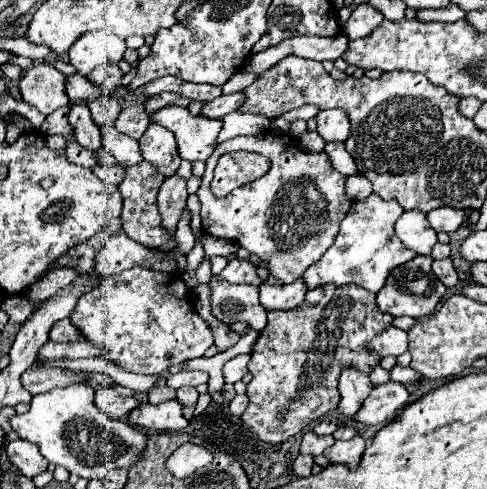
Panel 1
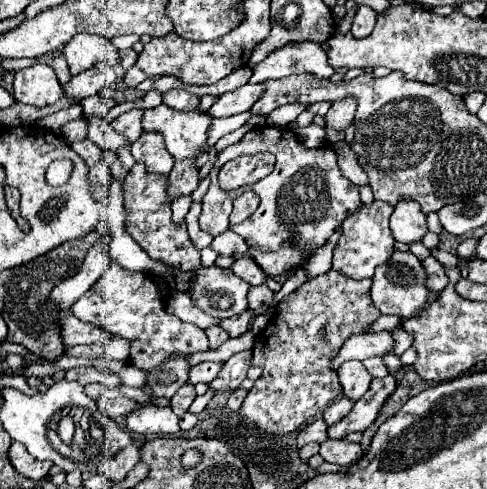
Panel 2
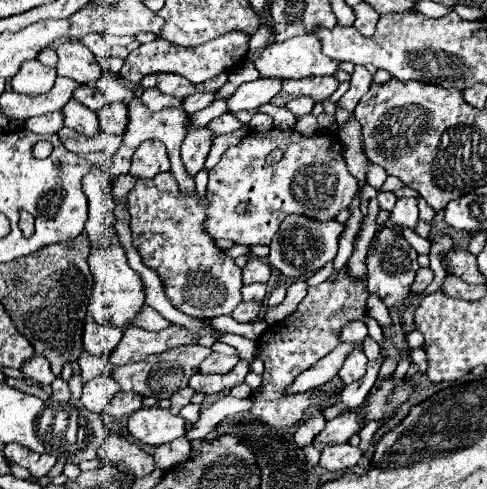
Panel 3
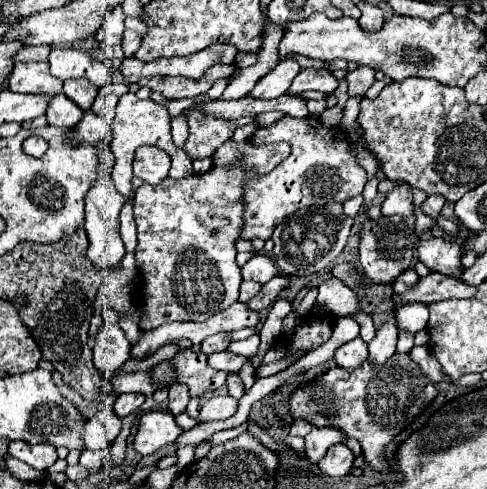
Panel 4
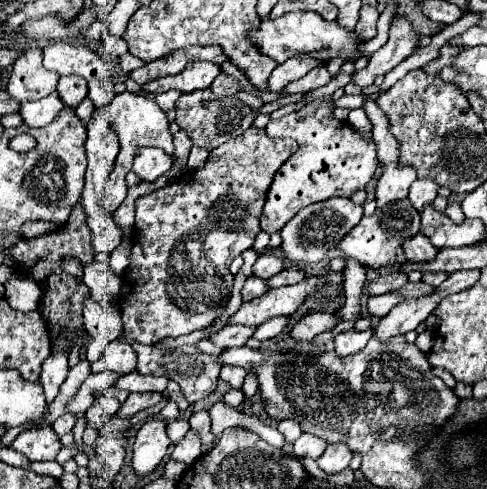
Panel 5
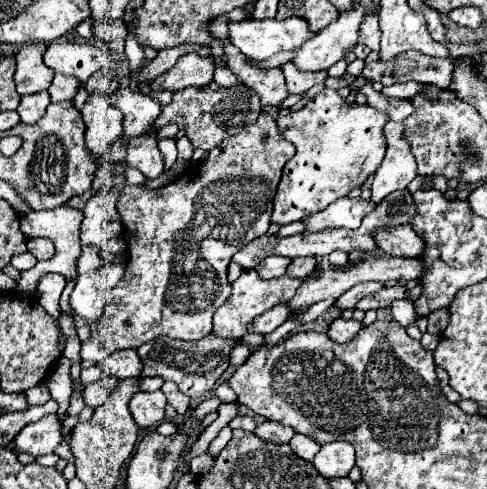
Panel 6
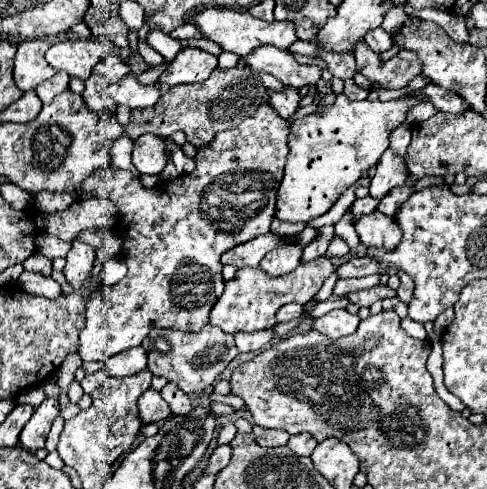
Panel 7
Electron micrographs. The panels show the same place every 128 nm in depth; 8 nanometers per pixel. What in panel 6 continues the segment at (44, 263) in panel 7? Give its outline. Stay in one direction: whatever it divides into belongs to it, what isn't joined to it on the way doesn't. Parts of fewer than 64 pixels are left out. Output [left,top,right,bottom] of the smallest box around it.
[12,252,66,318]

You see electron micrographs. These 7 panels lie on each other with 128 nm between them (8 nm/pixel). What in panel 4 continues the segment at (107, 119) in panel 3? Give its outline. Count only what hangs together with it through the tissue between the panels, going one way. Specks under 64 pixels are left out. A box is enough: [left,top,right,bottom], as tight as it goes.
[92,86,118,118]

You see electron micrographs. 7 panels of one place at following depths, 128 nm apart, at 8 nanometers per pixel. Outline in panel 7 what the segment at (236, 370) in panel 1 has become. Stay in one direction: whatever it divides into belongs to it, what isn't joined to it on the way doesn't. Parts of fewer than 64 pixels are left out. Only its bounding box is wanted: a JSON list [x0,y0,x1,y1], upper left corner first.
[142,324,238,394]

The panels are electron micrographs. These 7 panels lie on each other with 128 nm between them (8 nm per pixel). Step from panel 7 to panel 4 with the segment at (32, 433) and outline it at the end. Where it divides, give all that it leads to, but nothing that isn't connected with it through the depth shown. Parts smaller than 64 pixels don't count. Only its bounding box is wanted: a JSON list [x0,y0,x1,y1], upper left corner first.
[8,440,58,470]

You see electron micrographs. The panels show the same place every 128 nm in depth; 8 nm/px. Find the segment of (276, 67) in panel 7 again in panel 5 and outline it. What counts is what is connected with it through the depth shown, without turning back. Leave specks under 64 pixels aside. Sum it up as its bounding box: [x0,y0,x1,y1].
[282,66,332,94]

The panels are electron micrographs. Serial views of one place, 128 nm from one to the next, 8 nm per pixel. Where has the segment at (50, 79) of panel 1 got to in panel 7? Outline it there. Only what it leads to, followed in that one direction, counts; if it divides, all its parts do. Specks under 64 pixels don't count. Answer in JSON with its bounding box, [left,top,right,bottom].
[14,40,56,92]

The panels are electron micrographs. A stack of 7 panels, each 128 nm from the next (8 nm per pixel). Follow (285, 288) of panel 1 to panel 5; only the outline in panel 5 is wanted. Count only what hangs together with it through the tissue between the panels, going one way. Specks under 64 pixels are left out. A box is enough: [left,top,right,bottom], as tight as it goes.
[242,276,270,302]

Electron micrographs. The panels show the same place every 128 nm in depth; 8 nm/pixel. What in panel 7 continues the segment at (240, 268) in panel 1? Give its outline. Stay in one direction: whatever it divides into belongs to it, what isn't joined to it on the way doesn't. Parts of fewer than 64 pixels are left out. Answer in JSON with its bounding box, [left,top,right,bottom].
[260,244,304,276]

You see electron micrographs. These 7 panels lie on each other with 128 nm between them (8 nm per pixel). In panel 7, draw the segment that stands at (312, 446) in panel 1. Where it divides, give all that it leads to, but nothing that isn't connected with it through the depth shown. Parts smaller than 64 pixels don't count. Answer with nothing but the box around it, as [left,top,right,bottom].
[252,426,290,448]

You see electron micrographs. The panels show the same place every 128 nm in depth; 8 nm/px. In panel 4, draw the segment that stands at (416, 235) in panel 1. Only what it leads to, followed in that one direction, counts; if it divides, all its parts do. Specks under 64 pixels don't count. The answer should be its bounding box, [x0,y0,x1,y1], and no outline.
[382,184,414,216]

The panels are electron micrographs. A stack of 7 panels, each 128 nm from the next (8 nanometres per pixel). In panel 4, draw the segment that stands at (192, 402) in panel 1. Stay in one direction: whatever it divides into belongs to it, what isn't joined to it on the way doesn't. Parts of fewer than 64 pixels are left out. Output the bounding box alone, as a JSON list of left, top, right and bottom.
[168,384,190,416]

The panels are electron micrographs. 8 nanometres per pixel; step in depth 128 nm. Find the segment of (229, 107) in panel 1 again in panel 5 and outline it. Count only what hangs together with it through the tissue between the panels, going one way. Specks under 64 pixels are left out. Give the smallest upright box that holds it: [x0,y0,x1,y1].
[268,58,326,92]

